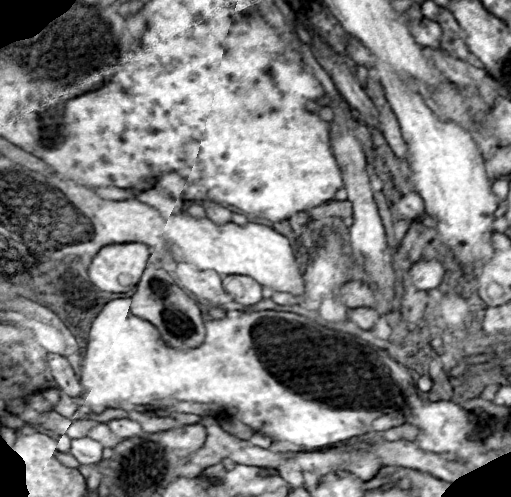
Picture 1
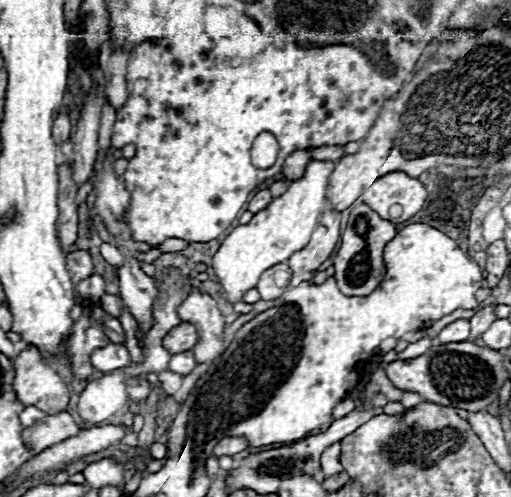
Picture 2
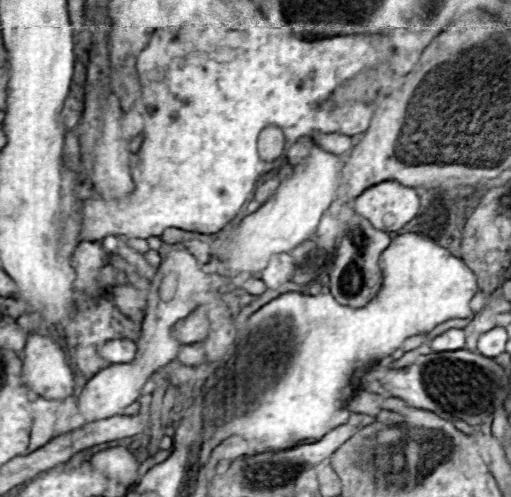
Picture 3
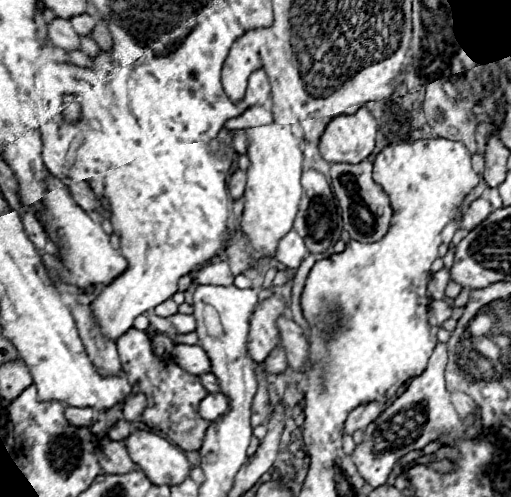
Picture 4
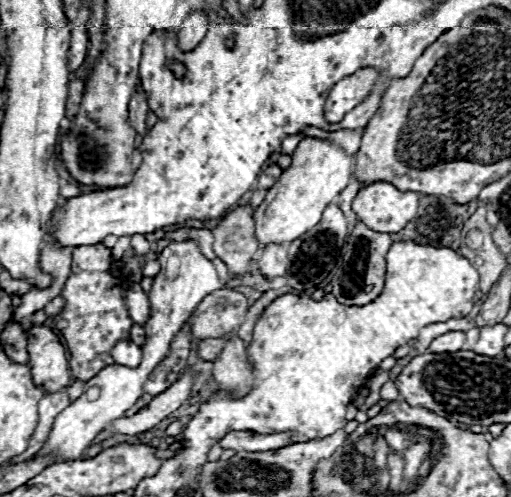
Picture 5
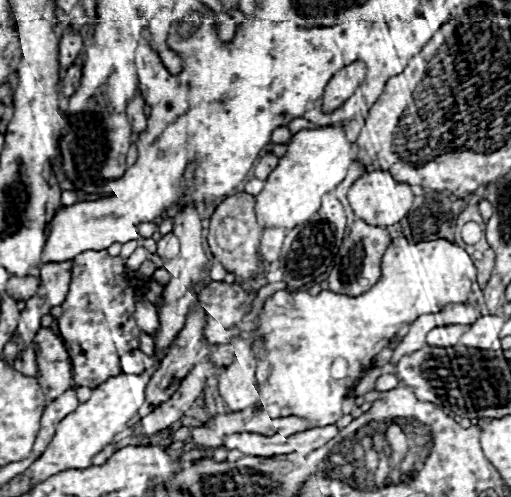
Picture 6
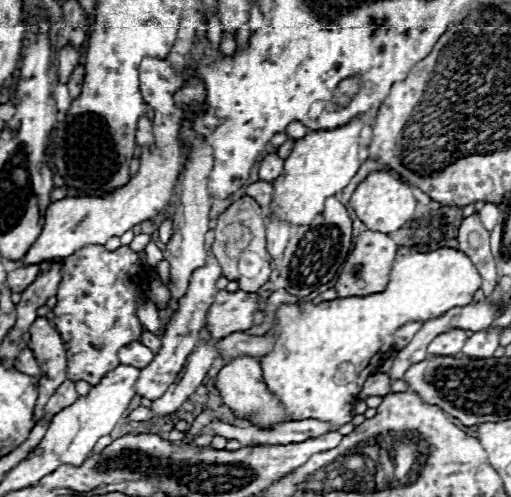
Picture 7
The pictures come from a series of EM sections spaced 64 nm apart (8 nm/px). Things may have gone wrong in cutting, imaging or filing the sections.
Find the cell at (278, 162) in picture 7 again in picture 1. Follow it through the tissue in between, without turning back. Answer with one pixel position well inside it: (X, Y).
(219, 216)

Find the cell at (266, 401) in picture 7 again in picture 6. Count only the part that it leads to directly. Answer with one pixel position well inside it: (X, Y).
(241, 386)

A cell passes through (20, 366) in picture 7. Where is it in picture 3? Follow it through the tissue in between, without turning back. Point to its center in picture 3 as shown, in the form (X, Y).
(6, 335)

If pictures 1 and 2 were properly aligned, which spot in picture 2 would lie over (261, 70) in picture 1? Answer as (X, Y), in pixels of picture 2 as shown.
(154, 97)

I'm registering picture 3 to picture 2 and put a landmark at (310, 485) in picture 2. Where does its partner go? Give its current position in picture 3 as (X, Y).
(304, 493)

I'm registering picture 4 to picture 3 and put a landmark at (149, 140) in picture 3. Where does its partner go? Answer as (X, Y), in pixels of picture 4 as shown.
(116, 216)

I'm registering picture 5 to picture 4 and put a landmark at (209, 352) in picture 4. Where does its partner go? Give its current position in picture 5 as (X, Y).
(149, 305)

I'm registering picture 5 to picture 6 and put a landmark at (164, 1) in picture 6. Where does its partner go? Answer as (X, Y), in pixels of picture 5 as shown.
(168, 8)

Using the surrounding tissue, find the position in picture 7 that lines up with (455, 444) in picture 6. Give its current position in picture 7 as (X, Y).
(459, 451)

